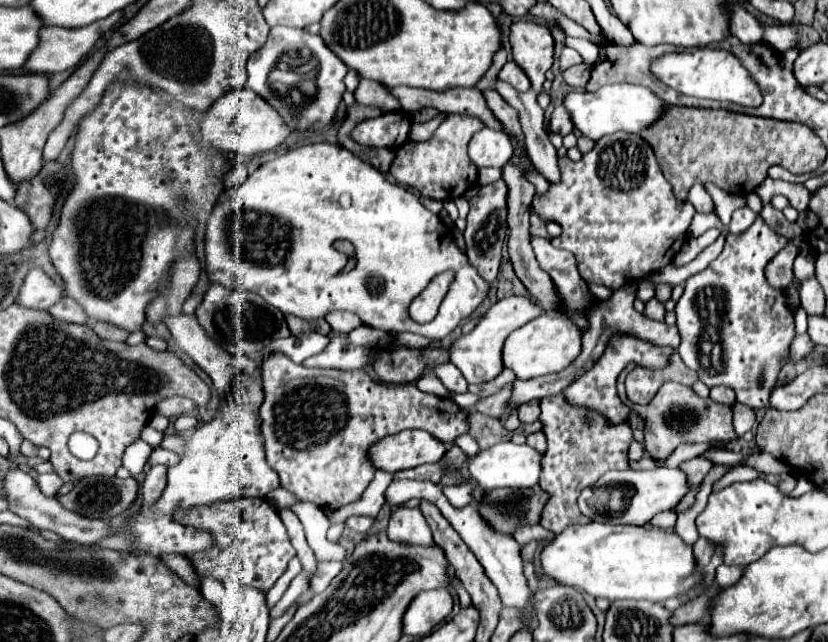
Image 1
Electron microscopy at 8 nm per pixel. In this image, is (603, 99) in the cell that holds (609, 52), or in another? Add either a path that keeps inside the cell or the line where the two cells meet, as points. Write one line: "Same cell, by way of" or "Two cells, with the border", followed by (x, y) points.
Two cells, with the border (584, 90), (594, 93), (597, 92), (602, 86), (617, 83), (636, 83), (639, 85), (644, 85), (649, 89), (652, 89), (661, 99), (665, 99)

